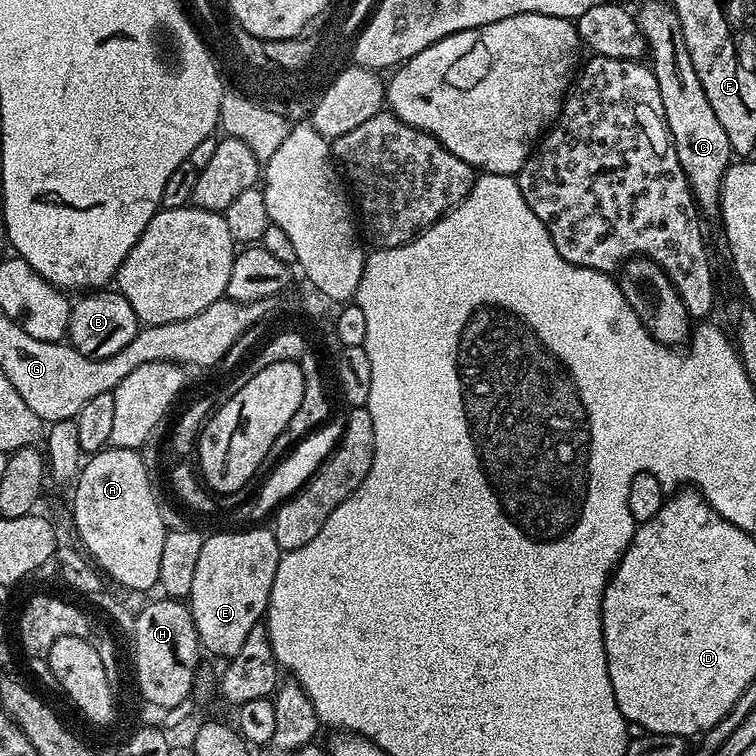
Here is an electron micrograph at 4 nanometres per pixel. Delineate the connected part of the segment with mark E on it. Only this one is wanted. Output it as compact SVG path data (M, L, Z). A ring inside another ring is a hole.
M244 526L241 532L216 532L205 535L204 545L198 553L198 566L194 569L194 582L187 597L192 610L192 621L200 636L200 643L216 656L230 658L246 642L250 630L265 619L272 599L274 578L280 570L282 553L271 527Z

